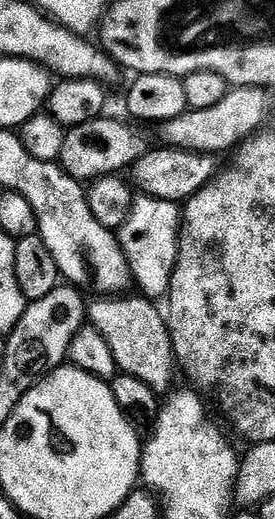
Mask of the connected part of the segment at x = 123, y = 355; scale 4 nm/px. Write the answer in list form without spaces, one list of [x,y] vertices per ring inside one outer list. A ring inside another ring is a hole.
[[[123,295],[121,298],[98,298],[88,308],[88,320],[93,328],[104,334],[108,346],[112,346],[112,354],[116,358],[119,369],[132,378],[140,379],[157,394],[171,391],[170,383],[174,380],[176,357],[174,344],[170,341],[168,320],[153,308],[149,299],[141,295]]]

